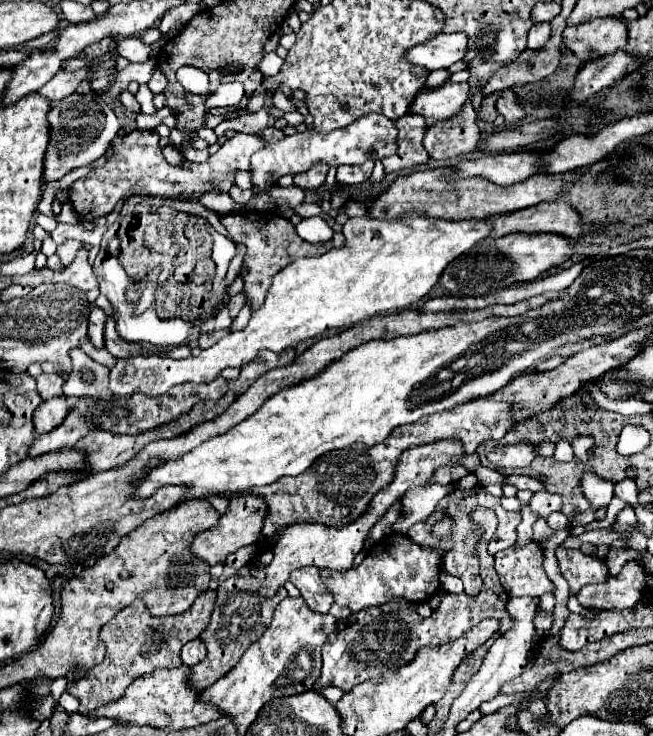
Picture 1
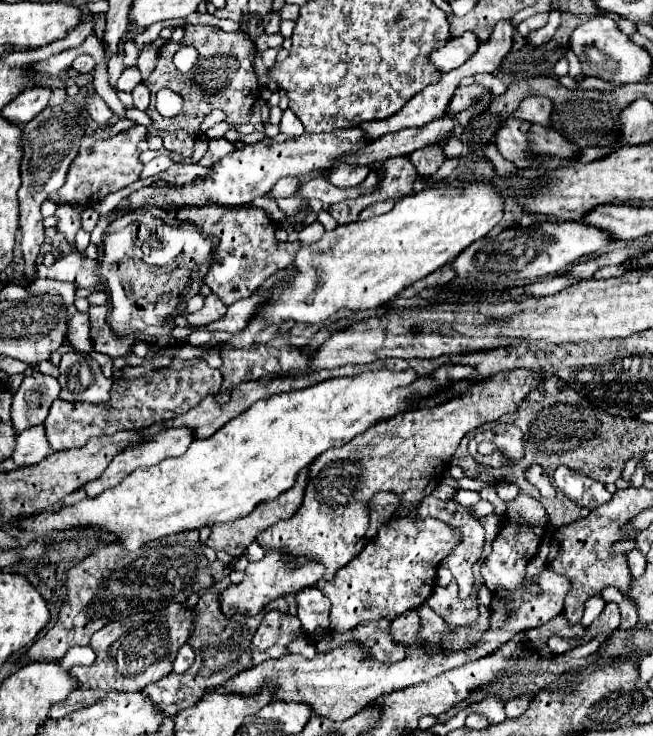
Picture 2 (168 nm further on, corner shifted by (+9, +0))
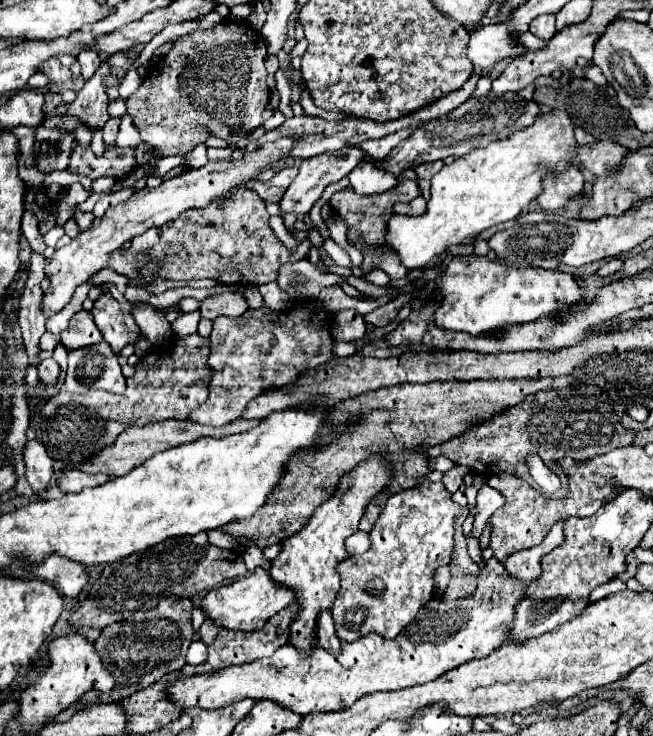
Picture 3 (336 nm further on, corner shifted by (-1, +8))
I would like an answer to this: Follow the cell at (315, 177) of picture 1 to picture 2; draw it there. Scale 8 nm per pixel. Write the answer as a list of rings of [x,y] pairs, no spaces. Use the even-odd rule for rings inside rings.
[[[285,177],[280,179],[271,191],[266,195],[267,198],[276,201],[279,198],[287,198],[294,195],[300,186],[297,177]]]

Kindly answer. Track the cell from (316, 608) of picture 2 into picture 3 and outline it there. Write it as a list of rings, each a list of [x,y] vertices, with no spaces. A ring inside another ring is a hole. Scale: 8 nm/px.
[[[323,611],[319,615],[319,623],[317,623],[317,645],[325,651],[331,653],[339,653],[341,649],[341,641],[335,635],[335,625],[333,625],[333,617],[331,611]]]

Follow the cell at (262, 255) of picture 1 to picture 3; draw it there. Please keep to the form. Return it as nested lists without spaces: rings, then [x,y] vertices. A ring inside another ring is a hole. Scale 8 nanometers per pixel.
[[[233,189],[231,195],[223,201],[215,201],[201,209],[187,209],[173,221],[167,221],[167,225],[149,229],[143,235],[135,237],[127,251],[117,249],[115,253],[111,253],[111,269],[121,275],[127,275],[129,279],[141,279],[143,267],[135,265],[135,255],[151,255],[159,263],[151,273],[153,277],[171,281],[207,277],[227,285],[261,285],[275,281],[281,265],[307,257],[309,249],[311,243],[303,239],[299,249],[295,253],[289,253],[269,227],[269,213],[265,211],[265,201],[255,191]]]

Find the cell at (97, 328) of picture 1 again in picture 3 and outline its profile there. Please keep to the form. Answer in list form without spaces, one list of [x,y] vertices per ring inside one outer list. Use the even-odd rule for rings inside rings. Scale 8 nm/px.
[[[87,311],[75,313],[75,315],[71,317],[71,321],[69,321],[69,327],[61,333],[61,345],[63,345],[67,351],[95,345],[95,343],[99,343],[101,339],[103,339],[103,337],[101,337],[101,333],[95,329],[95,323],[93,323],[91,313],[87,313]]]

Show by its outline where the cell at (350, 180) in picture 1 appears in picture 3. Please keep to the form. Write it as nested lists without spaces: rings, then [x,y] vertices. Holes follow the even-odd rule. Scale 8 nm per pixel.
[[[361,161],[351,173],[349,173],[351,187],[359,195],[377,195],[385,193],[397,187],[397,177],[385,169],[377,169],[371,161]]]

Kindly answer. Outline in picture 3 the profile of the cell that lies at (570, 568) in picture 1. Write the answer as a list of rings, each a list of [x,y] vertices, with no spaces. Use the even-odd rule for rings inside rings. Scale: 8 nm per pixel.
[[[491,557],[485,567],[479,569],[477,587],[471,595],[461,599],[433,597],[393,641],[369,633],[355,643],[343,643],[339,655],[315,647],[309,657],[299,657],[295,647],[283,645],[271,657],[253,663],[175,679],[165,685],[165,693],[181,711],[189,707],[221,709],[247,697],[253,701],[273,701],[299,715],[313,711],[343,711],[365,695],[423,685],[463,661],[487,657],[487,653],[507,641],[515,605],[521,601],[527,585],[527,581],[509,577],[505,567]]]

